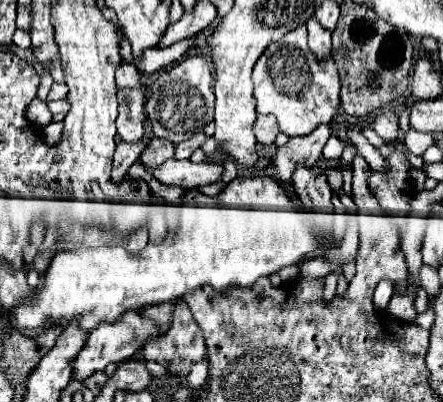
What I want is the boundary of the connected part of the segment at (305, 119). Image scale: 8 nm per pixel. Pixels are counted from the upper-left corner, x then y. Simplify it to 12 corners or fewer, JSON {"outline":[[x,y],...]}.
{"outline":[[300,25],[254,73],[256,111],[286,135],[332,123],[340,77]]}

